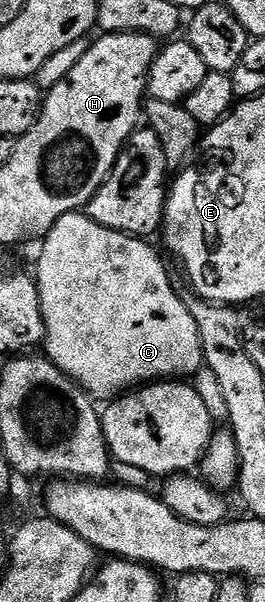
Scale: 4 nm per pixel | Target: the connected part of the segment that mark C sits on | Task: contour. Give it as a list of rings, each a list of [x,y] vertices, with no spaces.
[[[83,211],[71,212],[62,218],[58,218],[56,225],[49,230],[48,235],[42,241],[44,249],[40,252],[40,261],[36,264],[34,279],[36,289],[40,292],[40,309],[44,319],[43,351],[46,353],[47,359],[51,360],[54,366],[58,366],[58,370],[65,372],[73,382],[80,385],[89,396],[97,401],[111,401],[113,398],[135,389],[137,386],[153,382],[163,382],[173,378],[192,378],[188,376],[194,375],[204,364],[204,351],[198,334],[198,326],[190,314],[185,297],[183,295],[180,297],[176,293],[176,288],[172,285],[171,278],[168,277],[167,266],[160,261],[159,254],[148,243],[147,239],[139,236],[129,236],[126,232],[110,230]]]

